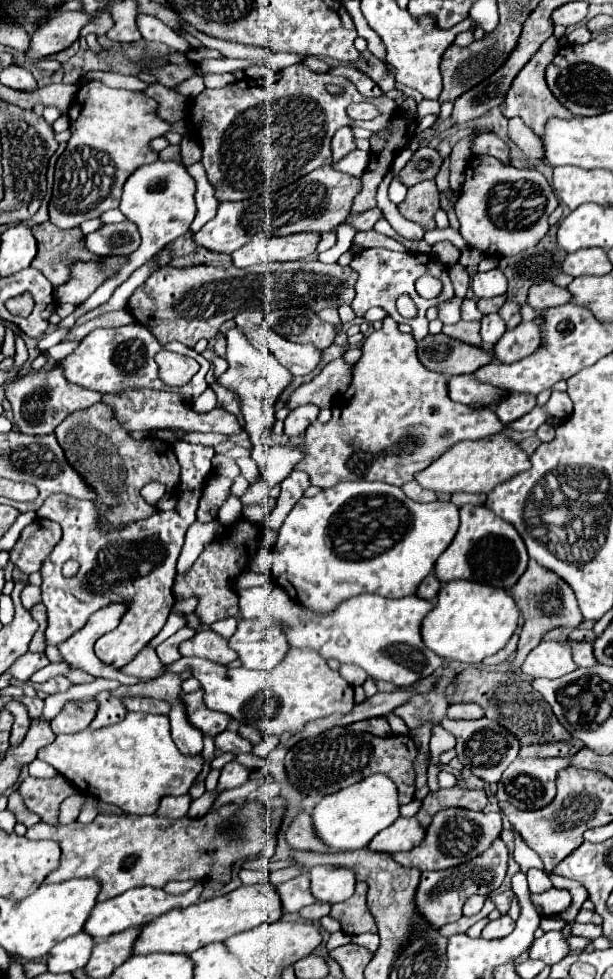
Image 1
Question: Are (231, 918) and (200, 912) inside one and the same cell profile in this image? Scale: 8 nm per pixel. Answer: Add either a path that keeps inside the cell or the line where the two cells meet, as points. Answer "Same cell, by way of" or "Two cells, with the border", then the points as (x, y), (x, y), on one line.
Same cell, by way of (214, 919)

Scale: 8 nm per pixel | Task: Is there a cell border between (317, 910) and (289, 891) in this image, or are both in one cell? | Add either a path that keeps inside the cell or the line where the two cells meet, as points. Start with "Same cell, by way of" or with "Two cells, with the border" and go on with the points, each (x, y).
Two cells, with the border (299, 912), (303, 907), (306, 907), (307, 905), (312, 905), (316, 902)

